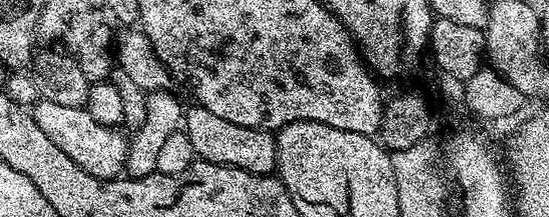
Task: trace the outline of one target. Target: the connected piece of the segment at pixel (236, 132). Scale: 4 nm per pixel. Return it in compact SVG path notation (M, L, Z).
M199 106L189 107L185 111L182 131L190 138L190 146L194 146L197 157L201 160L241 168L259 176L271 176L277 171L276 138L271 131L226 122L226 118L218 118L218 114L210 114L210 110Z

